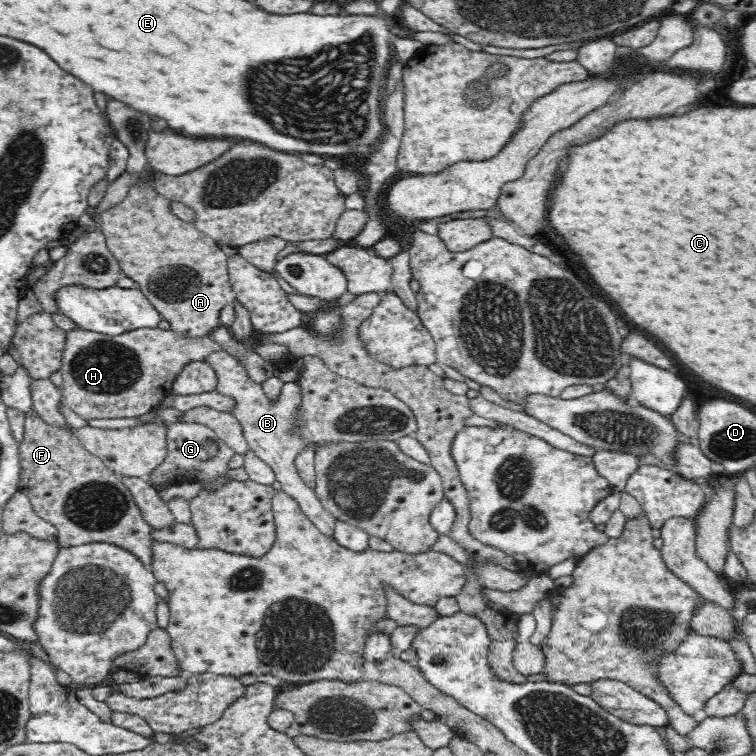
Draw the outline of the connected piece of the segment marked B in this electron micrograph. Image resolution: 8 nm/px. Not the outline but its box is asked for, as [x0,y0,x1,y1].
[208,349,337,536]

